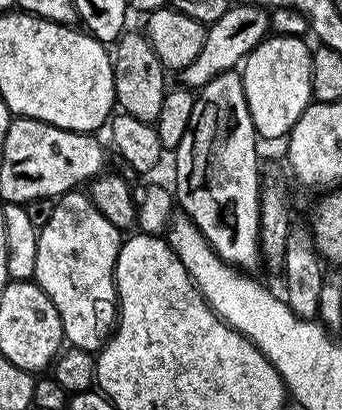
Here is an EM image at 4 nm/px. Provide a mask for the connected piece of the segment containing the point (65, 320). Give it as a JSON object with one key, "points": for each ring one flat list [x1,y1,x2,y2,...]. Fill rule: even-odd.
{"points":[[80,190,67,191,53,204,51,221,47,221,37,232,39,254,35,257,35,282,47,293,49,300,61,318,66,340,84,351,98,352,109,342,115,330,119,314,117,301,117,258,123,242,123,233]]}

